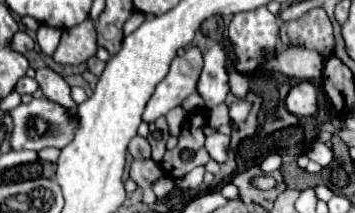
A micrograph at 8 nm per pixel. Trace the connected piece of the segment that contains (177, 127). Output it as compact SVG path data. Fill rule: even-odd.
M174 108L166 114L166 120L168 120L168 128L170 128L170 134L172 136L178 136L180 130L182 130L182 122L186 120L186 112L182 108Z

